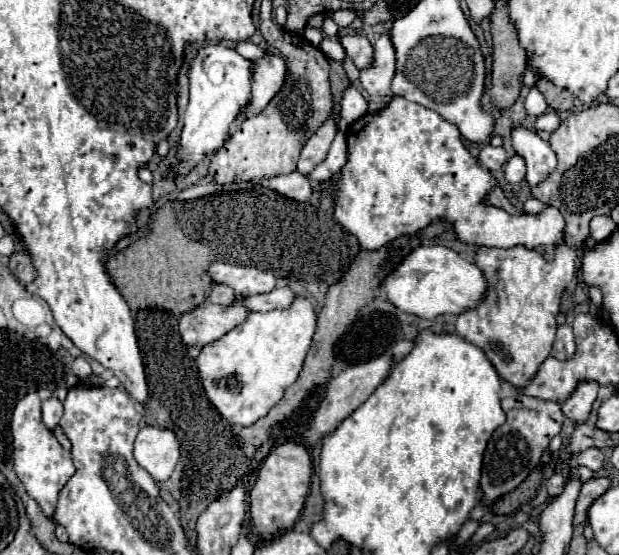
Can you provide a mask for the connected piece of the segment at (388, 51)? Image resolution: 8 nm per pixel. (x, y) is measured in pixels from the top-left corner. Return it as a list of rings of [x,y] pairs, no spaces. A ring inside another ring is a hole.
[[[383,34],[373,48],[373,64],[359,72],[359,80],[369,92],[369,112],[381,110],[393,98],[391,80],[395,74],[395,50],[389,36]]]

